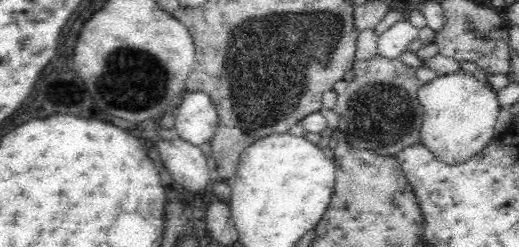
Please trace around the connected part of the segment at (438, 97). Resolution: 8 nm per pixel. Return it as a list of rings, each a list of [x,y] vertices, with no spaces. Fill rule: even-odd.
[[[461,70],[437,76],[419,87],[418,99],[424,108],[420,143],[444,164],[454,166],[467,162],[494,138],[501,108],[496,92],[470,73]]]

